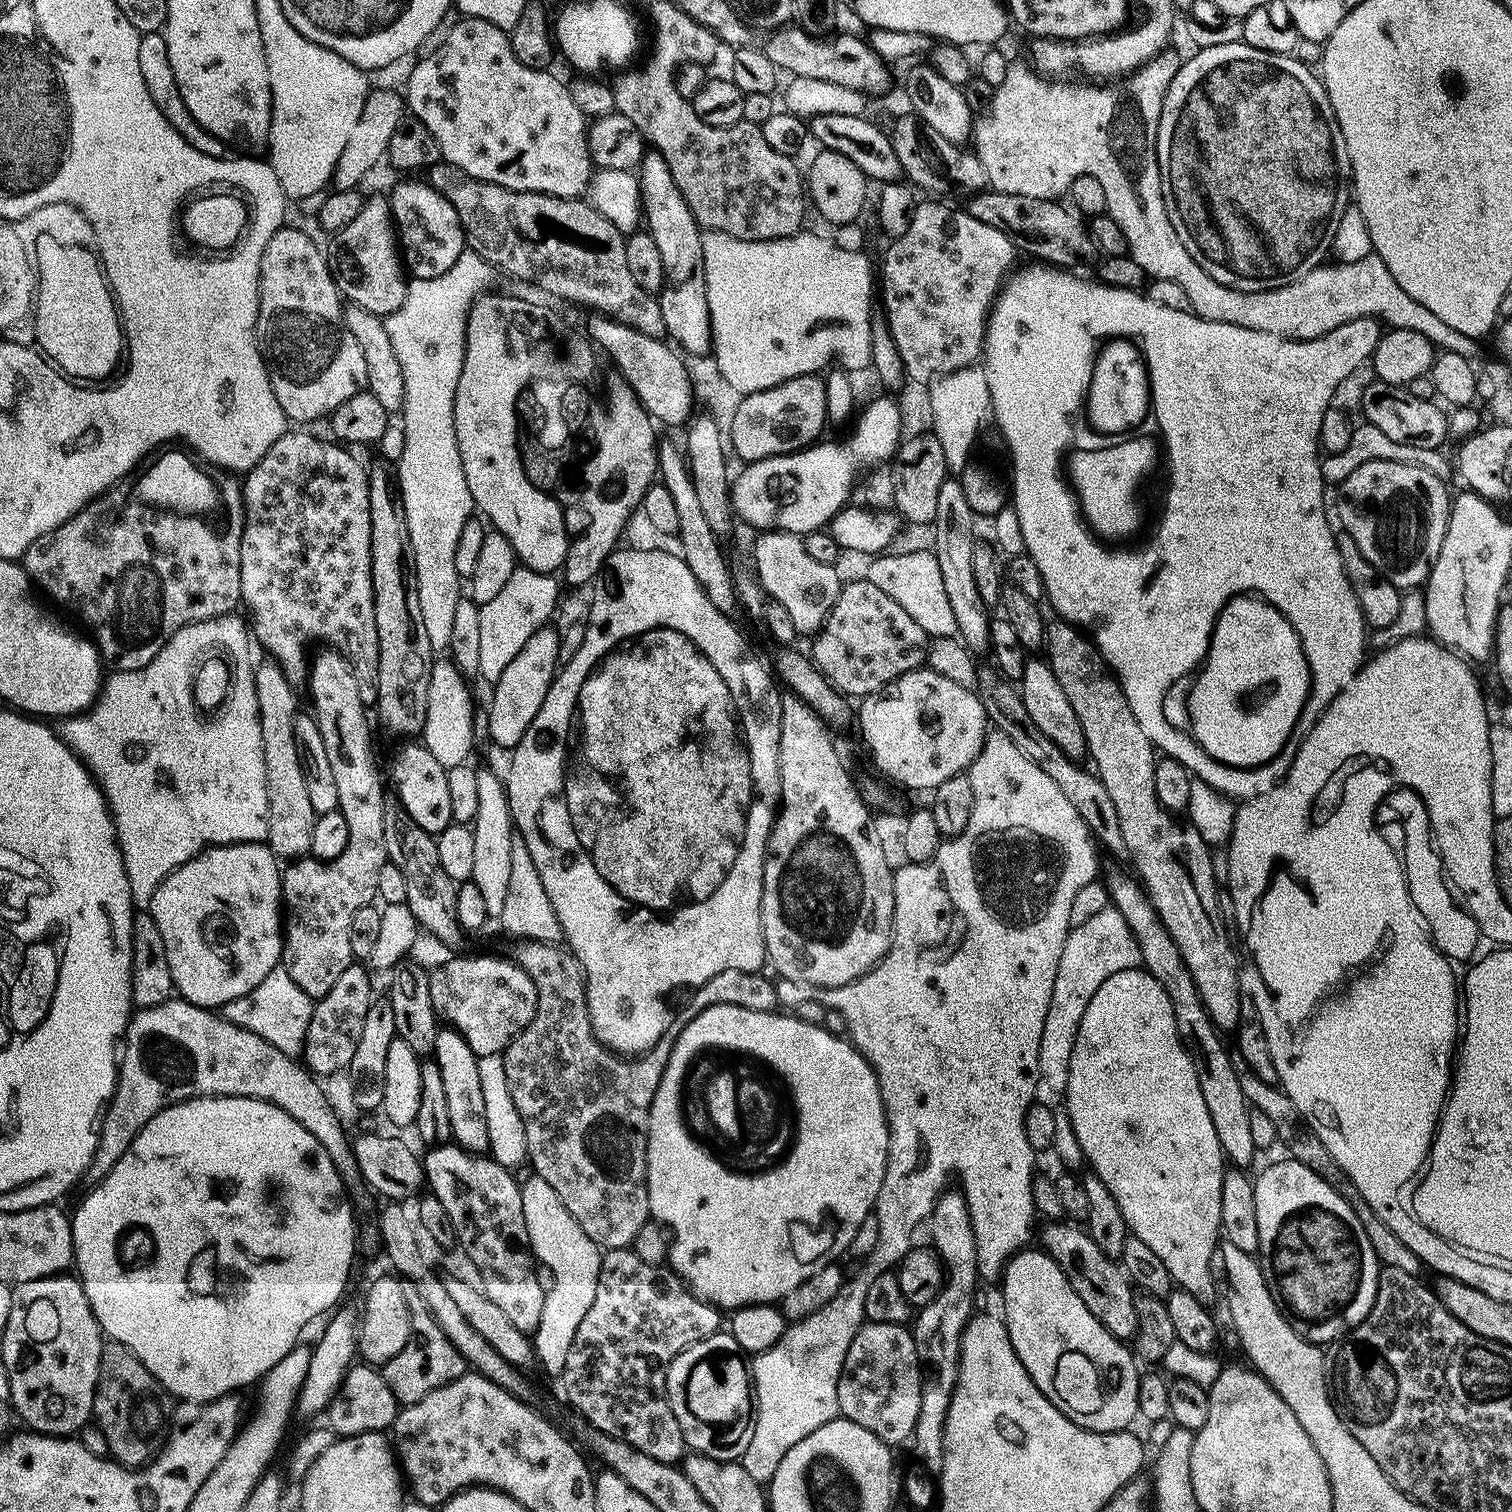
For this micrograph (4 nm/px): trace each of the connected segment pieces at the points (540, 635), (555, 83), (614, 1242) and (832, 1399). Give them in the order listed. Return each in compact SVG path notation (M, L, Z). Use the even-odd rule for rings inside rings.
M552 626L544 627L530 639L525 649L518 654L514 662L507 666L505 673L494 684L496 693L492 696L492 709L488 712L488 732L496 744L515 746L526 738L526 730L538 718L542 706L546 702L546 694L550 694L552 684L561 667L561 633Z
M464 18L454 26L454 30L450 30L450 38L446 38L445 44L436 53L424 56L421 61L421 64L408 76L406 108L415 119L421 120L426 126L426 130L430 130L430 134L434 134L434 138L440 147L441 157L447 163L453 164L455 168L466 174L470 174L470 178L478 178L482 182L497 184L515 192L537 192L563 200L578 200L591 189L594 165L590 154L590 146L588 145L589 121L582 110L578 108L577 103L574 102L572 89L568 84L564 85L558 77L551 76L553 74L551 71L539 72L533 68L522 66L522 62L518 62L518 58L512 49L509 33L502 31L501 28L490 22Z
M572 1026L571 1030L584 1030L584 1032L576 1032L570 1034L571 1042L576 1042L575 1050L589 1050L595 1054L594 1062L583 1064L581 1067L583 1072L576 1072L573 1078L568 1080L567 1099L562 1102L564 1110L560 1108L562 1104L558 1104L556 1112L562 1112L562 1116L554 1116L550 1120L550 1099L544 1094L537 1094L526 1086L526 1106L522 1106L522 1122L526 1126L526 1142L528 1143L528 1160L530 1164L536 1167L535 1175L541 1180L550 1182L550 1186L554 1186L554 1190L558 1194L558 1198L562 1198L562 1206L566 1206L566 1210L570 1210L570 1214L574 1218L574 1222L578 1222L578 1226L582 1226L582 1230L586 1234L586 1238L590 1238L597 1244L601 1250L608 1252L616 1252L619 1248L631 1249L636 1243L638 1234L642 1230L642 1226L650 1223L652 1211L650 1210L650 1198L648 1197L648 1131L650 1130L650 1118L652 1117L652 1107L654 1106L654 1098L658 1094L658 1086L662 1082L662 1078L666 1074L666 1066L672 1057L673 1041L665 1038L652 1049L651 1052L641 1055L636 1059L621 1058L619 1055L607 1051L603 1044L592 1046L586 1044L590 1042L590 1034L596 1034L592 1026Z
M843 1303L831 1304L808 1320L793 1323L768 1352L755 1357L750 1368L754 1381L754 1423L742 1465L761 1484L771 1481L782 1458L814 1430L841 1419L840 1375L861 1321L851 1320Z

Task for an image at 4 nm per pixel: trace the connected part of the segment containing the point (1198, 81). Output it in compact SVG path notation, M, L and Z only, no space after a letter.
M1246 43L1202 48L1195 53L1193 60L1179 65L1174 82L1166 94L1164 113L1160 119L1158 130L1158 162L1162 174L1162 194L1166 202L1166 210L1170 214L1170 222L1174 222L1174 230L1178 230L1178 238L1182 238L1182 246L1190 250L1190 258L1210 274L1222 286L1233 288L1239 292L1269 292L1282 286L1290 286L1306 274L1321 267L1324 259L1329 259L1334 242L1334 234L1338 234L1338 226L1342 226L1342 218L1354 200L1352 182L1352 163L1346 146L1346 138L1342 134L1342 126L1338 126L1338 118L1334 114L1334 106L1330 106L1328 91L1324 88L1323 79L1316 76L1309 65L1292 56L1275 56L1252 48Z

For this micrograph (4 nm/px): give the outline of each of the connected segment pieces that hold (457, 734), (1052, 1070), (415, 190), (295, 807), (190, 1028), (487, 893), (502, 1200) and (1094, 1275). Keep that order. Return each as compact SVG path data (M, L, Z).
M440 658L433 664L422 744L446 769L468 764L476 744L476 712L472 709L472 692L468 687L469 681L451 659Z
M1114 907L1102 910L1102 914L1090 918L1086 926L1073 928L1062 950L1062 962L1058 962L1058 978L1054 982L1054 998L1046 1014L1046 1026L1042 1030L1040 1051L1040 1079L1045 1089L1067 1093L1070 1082L1070 1058L1074 1058L1074 1042L1078 1042L1078 1026L1086 1018L1086 1010L1098 994L1098 990L1114 974L1134 972L1141 967L1140 947L1126 918Z
M416 178L405 180L408 181L398 185L390 195L404 267L418 280L442 278L442 274L454 270L458 258L466 251L462 218L458 218L458 210L450 206L437 188L427 182L419 184Z
M268 662L255 669L258 690L258 710L262 722L262 746L268 771L268 838L273 854L284 862L295 862L311 853L314 839L316 811L310 803L310 793L306 790L306 778L302 774L302 762L298 758L296 741L296 717L301 715L297 689L286 678L279 664Z
M174 998L157 1008L137 1011L131 1017L126 1043L122 1048L118 1091L103 1117L100 1145L92 1160L92 1167L88 1170L87 1179L92 1182L105 1180L114 1170L114 1166L122 1162L122 1158L127 1154L129 1146L136 1141L140 1131L159 1112L164 1112L176 1104L182 1104L186 1100L222 1096L236 1096L240 1100L264 1100L268 1104L273 1104L275 1108L281 1108L286 1114L290 1114L290 1118L297 1120L307 1132L314 1134L314 1138L318 1138L318 1142L324 1147L326 1154L330 1154L334 1166L345 1181L351 1182L352 1179L357 1179L354 1144L351 1139L348 1141L339 1114L332 1109L327 1094L320 1089L321 1081L301 1063L299 1065L296 1063L298 1062L293 1057L287 1056L285 1052L266 1042L266 1038L245 1028L234 1026L229 1020L225 1020L223 1015L206 1008L199 1008L198 1005L190 1004L183 998Z
M492 772L476 773L478 786L478 814L474 821L474 874L472 880L482 890L488 907L489 917L499 917L506 906L506 894L510 894L510 873L512 872L514 838L517 833L512 823L512 811L508 801L508 789L505 781Z
M448 1142L443 1146L436 1146L432 1153L423 1157L424 1175L431 1195L442 1202L443 1209L450 1216L459 1240L459 1247L464 1248L466 1255L472 1259L476 1268L489 1272L497 1281L504 1276L504 1244L532 1244L526 1226L526 1210L522 1206L524 1189L521 1181L515 1180L513 1173L504 1168L497 1160L484 1154L473 1154L465 1148Z
M1065 1223L1052 1224L1045 1230L1043 1251L1059 1264L1078 1298L1082 1298L1090 1314L1102 1322L1106 1331L1121 1342L1131 1341L1140 1331L1140 1320L1136 1312L1137 1293L1132 1292L1129 1273L1119 1263L1116 1265L1109 1253L1103 1252L1083 1227Z

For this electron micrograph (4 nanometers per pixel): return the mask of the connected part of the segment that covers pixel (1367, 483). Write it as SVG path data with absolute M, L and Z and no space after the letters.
M1366 462L1338 488L1343 531L1358 542L1358 550L1396 588L1419 589L1427 585L1446 542L1454 501L1448 497L1448 487L1417 464Z

